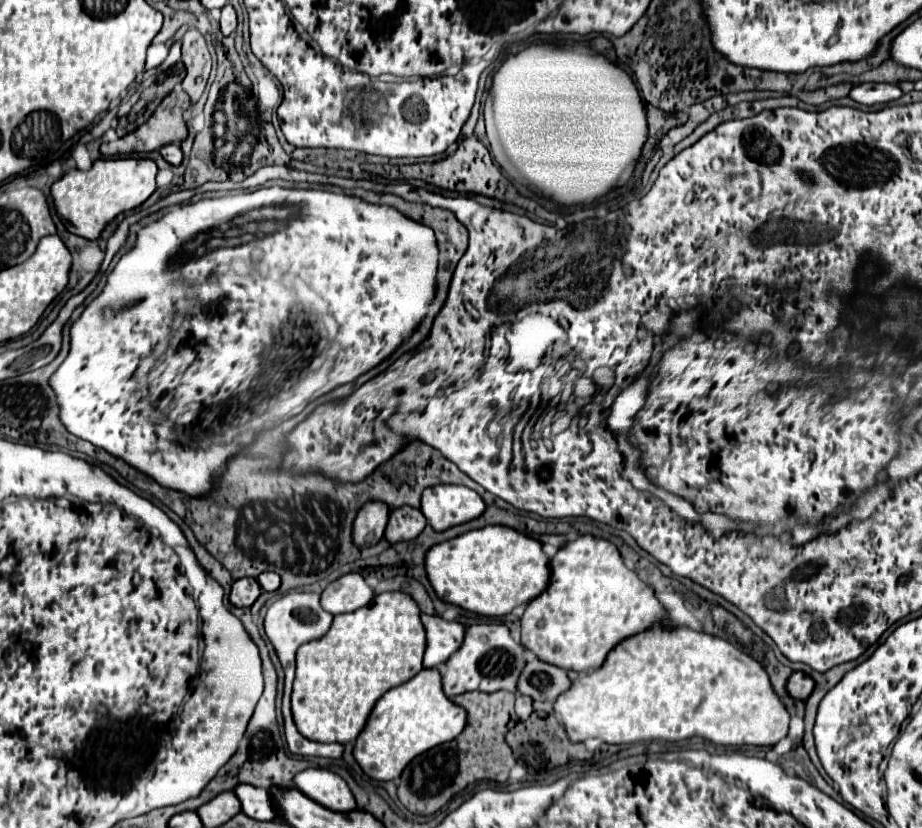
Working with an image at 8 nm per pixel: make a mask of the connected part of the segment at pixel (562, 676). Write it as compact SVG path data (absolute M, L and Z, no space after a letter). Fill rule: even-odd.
M528 656L526 668L522 668L522 678L518 678L518 694L526 694L532 700L554 702L566 688L570 688L570 678L566 670Z

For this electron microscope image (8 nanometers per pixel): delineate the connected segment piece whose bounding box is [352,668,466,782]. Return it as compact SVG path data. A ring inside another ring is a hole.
M436 668L422 670L402 686L388 690L372 708L362 734L354 744L354 758L374 780L394 780L418 754L454 740L466 726L466 710L452 704L442 692L442 676Z

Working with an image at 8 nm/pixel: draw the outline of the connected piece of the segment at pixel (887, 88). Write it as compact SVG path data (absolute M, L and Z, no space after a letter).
M860 84L850 90L850 98L858 104L886 104L892 100L898 100L902 96L902 90L898 84Z

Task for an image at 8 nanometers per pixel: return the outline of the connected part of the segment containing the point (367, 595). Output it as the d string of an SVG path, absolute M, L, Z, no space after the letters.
M344 574L324 588L320 604L330 614L346 614L370 604L372 598L374 592L360 574Z

